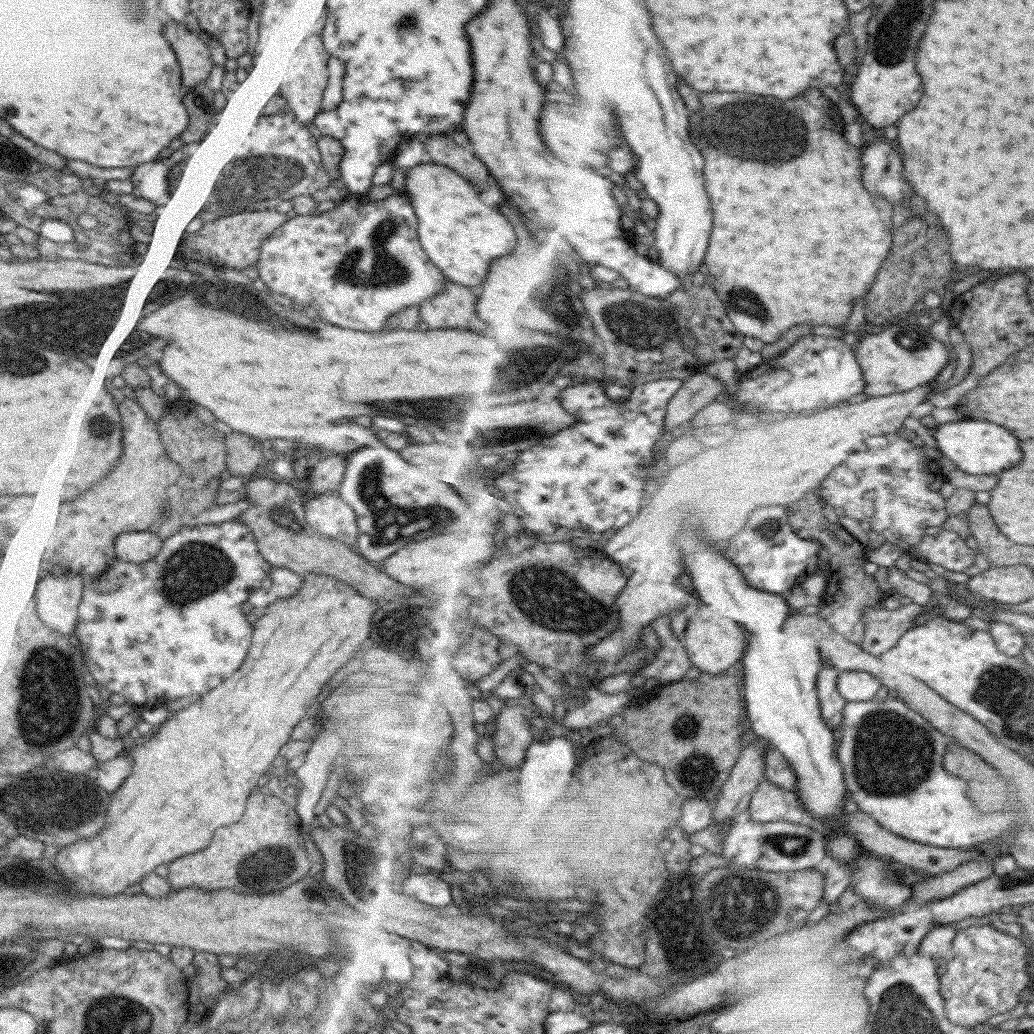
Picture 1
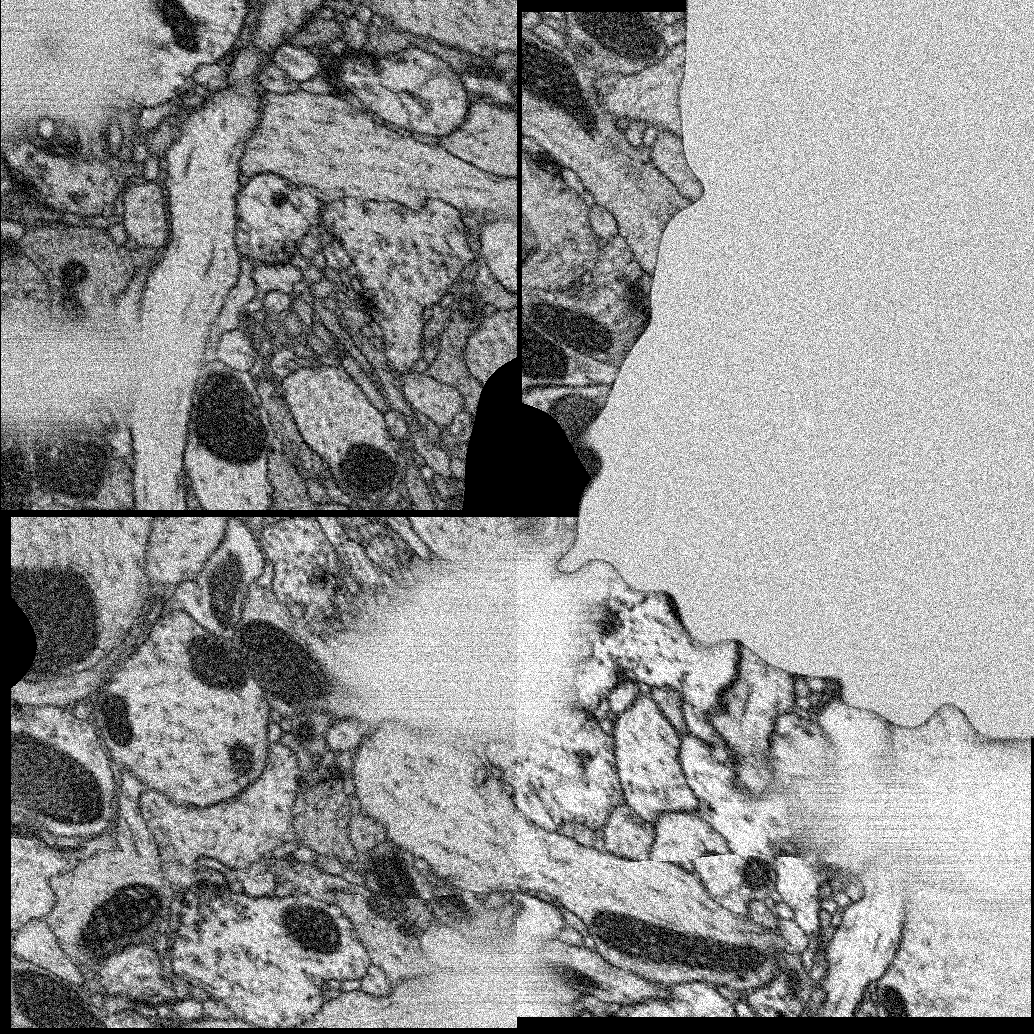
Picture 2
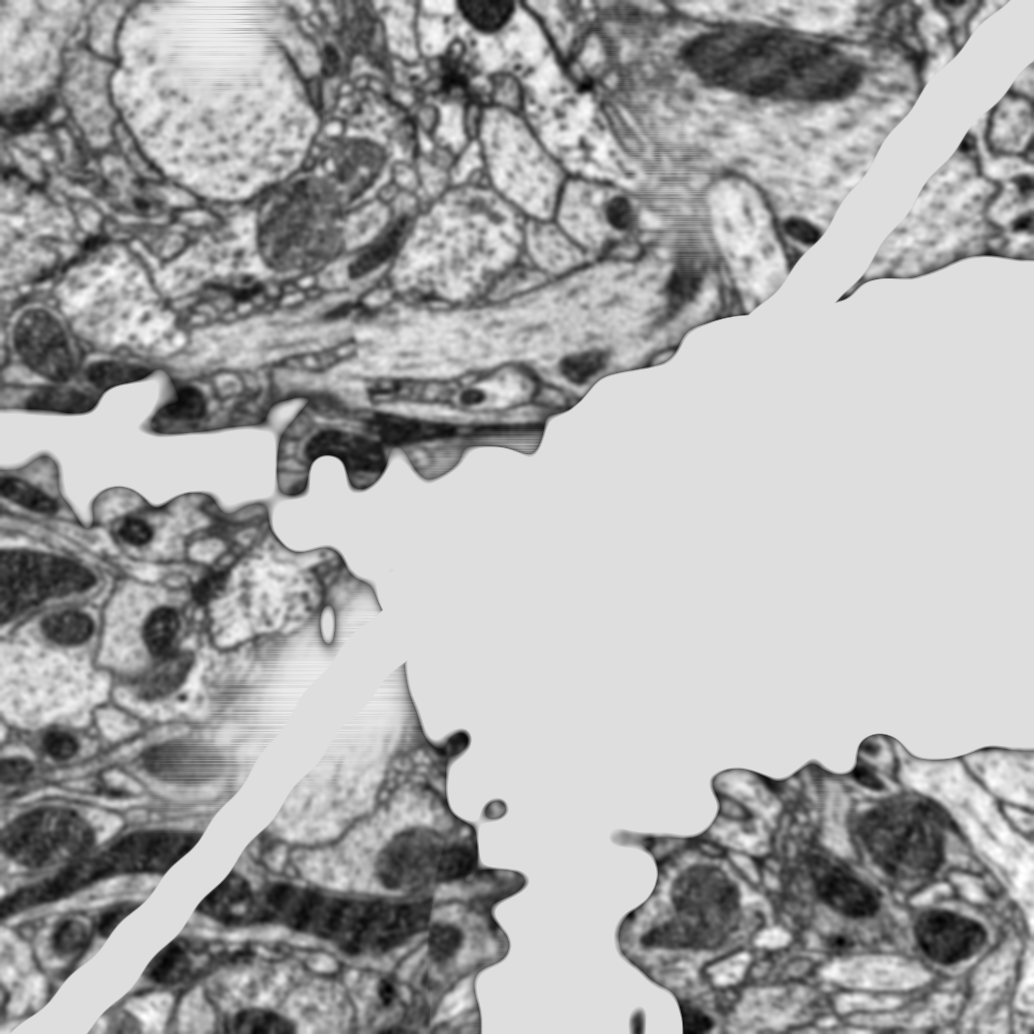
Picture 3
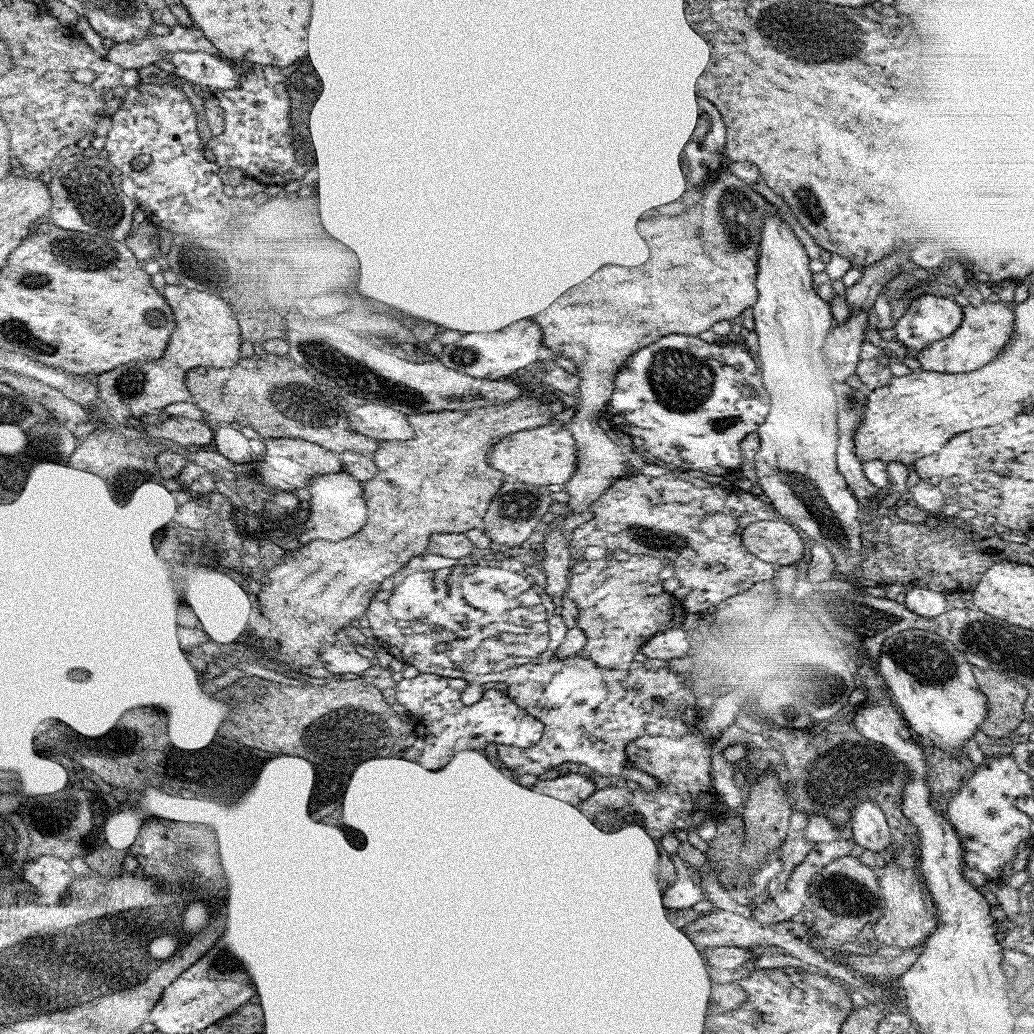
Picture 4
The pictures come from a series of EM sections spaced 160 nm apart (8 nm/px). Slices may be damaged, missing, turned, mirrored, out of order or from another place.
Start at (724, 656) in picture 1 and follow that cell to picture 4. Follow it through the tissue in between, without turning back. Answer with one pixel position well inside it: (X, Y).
(773, 541)

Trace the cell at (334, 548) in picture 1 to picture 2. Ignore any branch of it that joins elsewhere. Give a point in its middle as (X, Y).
(390, 920)

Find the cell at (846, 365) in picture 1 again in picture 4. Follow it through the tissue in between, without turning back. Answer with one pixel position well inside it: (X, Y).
(928, 319)

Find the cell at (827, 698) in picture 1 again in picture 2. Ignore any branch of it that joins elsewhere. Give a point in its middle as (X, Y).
(231, 313)

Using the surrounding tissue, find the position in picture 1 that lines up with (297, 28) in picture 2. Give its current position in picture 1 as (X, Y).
(707, 380)

